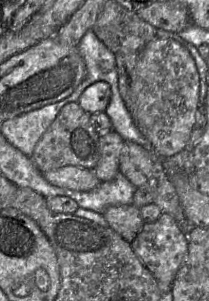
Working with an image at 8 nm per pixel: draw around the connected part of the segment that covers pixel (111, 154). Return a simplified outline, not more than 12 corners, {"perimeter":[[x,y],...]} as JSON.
{"perimeter":[[111,130],[99,136],[100,159],[92,169],[100,181],[120,171],[125,140]]}

